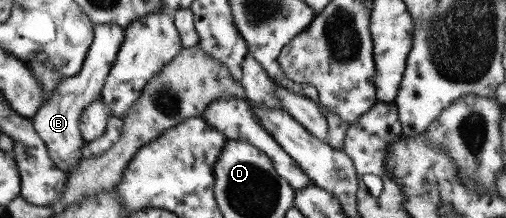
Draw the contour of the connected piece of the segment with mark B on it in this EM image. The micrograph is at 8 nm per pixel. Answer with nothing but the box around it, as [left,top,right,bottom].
[31,25,124,174]

